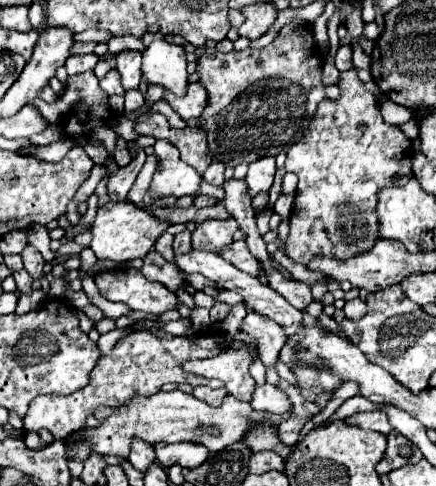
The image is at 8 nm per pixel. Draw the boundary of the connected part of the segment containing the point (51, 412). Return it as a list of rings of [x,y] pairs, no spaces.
[[[212,329],[198,333],[194,337],[176,337],[170,333],[162,335],[152,335],[150,331],[134,331],[122,337],[110,355],[104,355],[98,359],[96,367],[90,373],[90,381],[86,387],[70,393],[70,395],[42,395],[36,397],[30,403],[30,409],[24,417],[24,429],[26,431],[38,431],[38,429],[48,429],[54,439],[66,439],[70,433],[78,431],[88,415],[94,415],[100,405],[106,407],[118,407],[128,403],[134,397],[150,397],[160,391],[164,383],[190,383],[192,387],[198,385],[208,385],[208,387],[222,387],[224,383],[218,379],[204,379],[198,375],[190,375],[182,371],[182,361],[184,359],[206,359],[218,355],[222,349],[218,345],[218,331]]]

